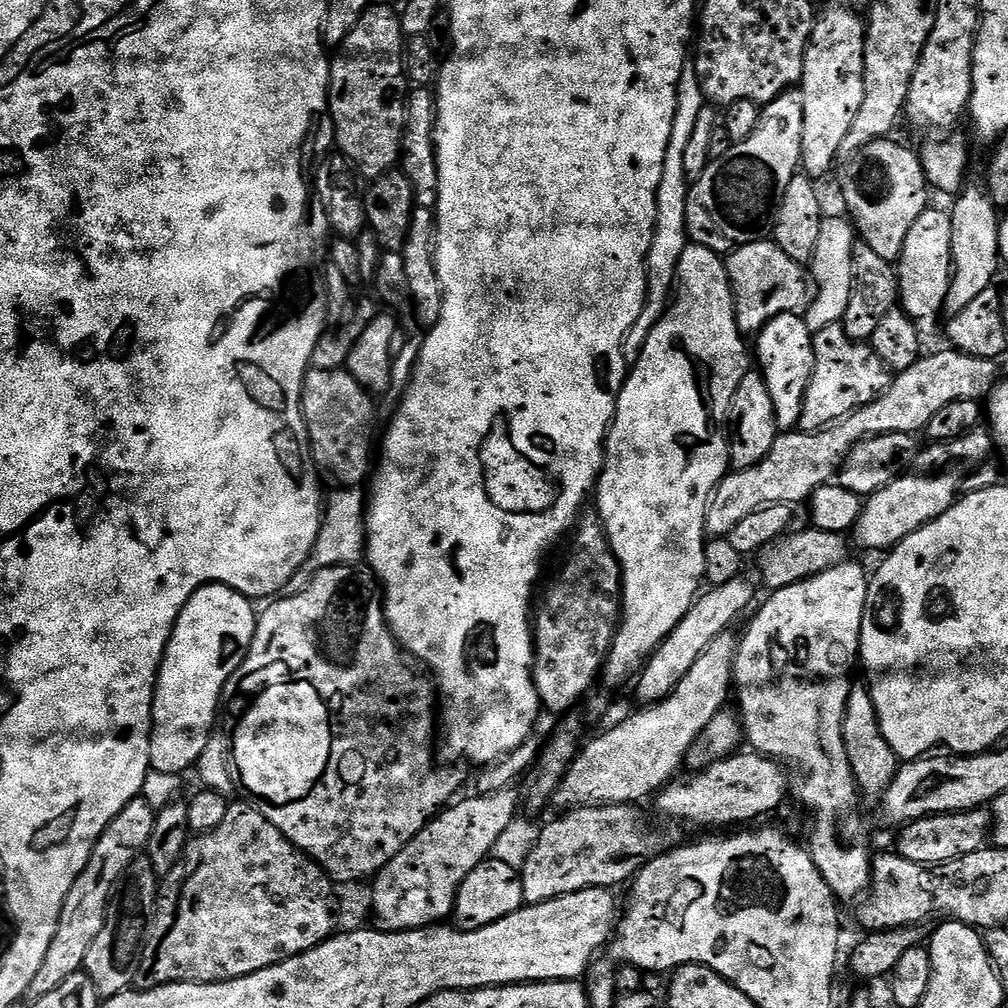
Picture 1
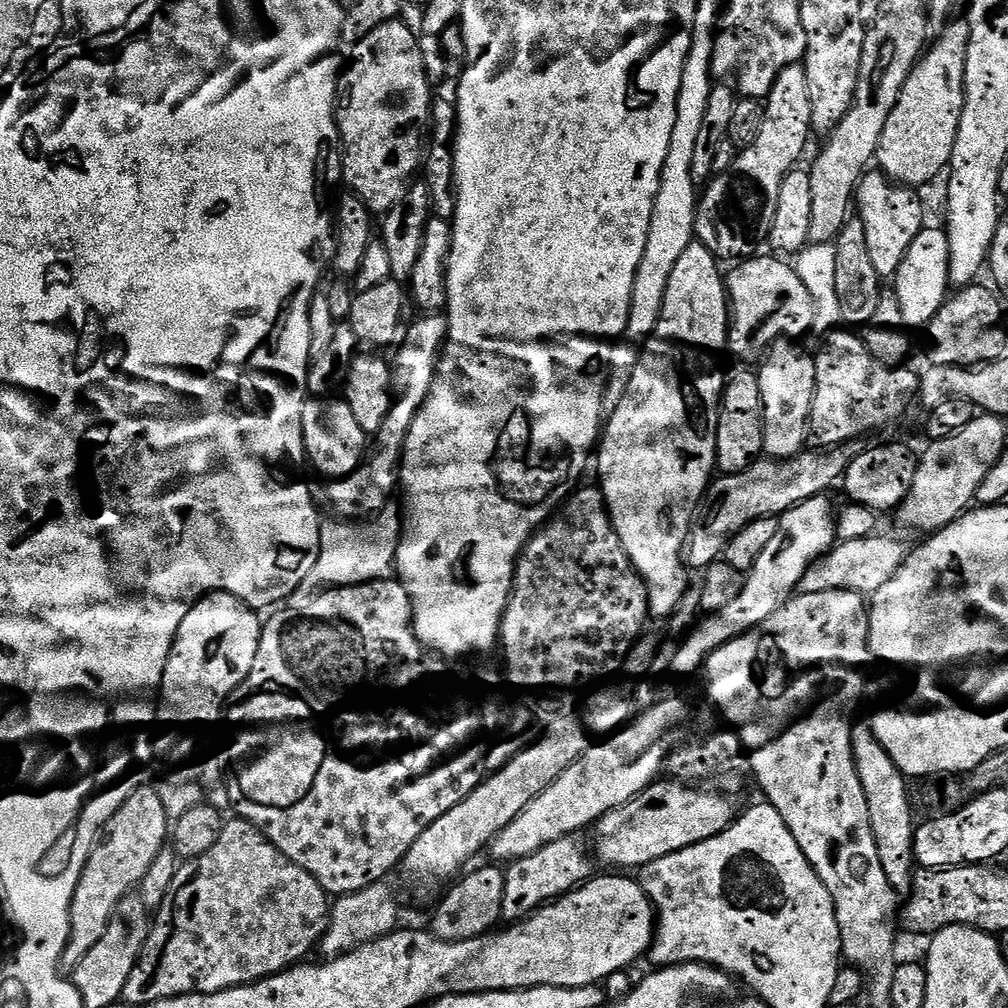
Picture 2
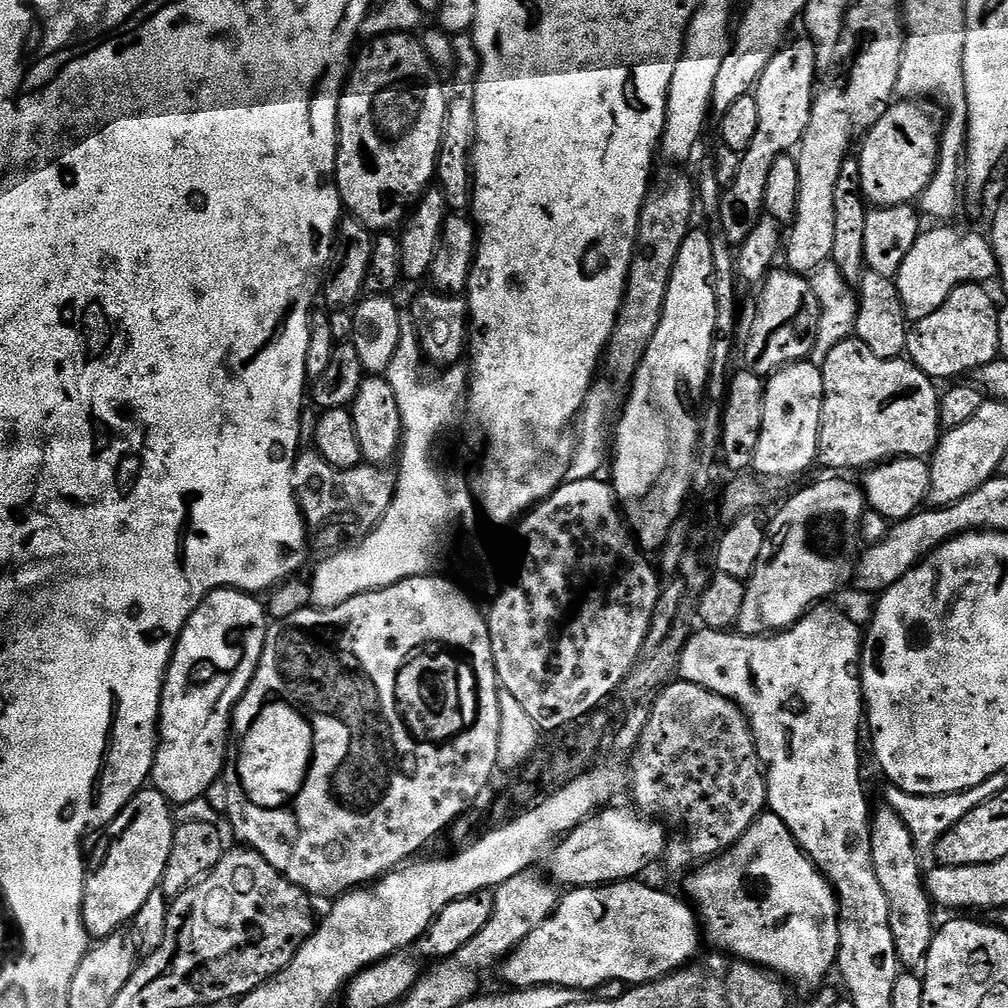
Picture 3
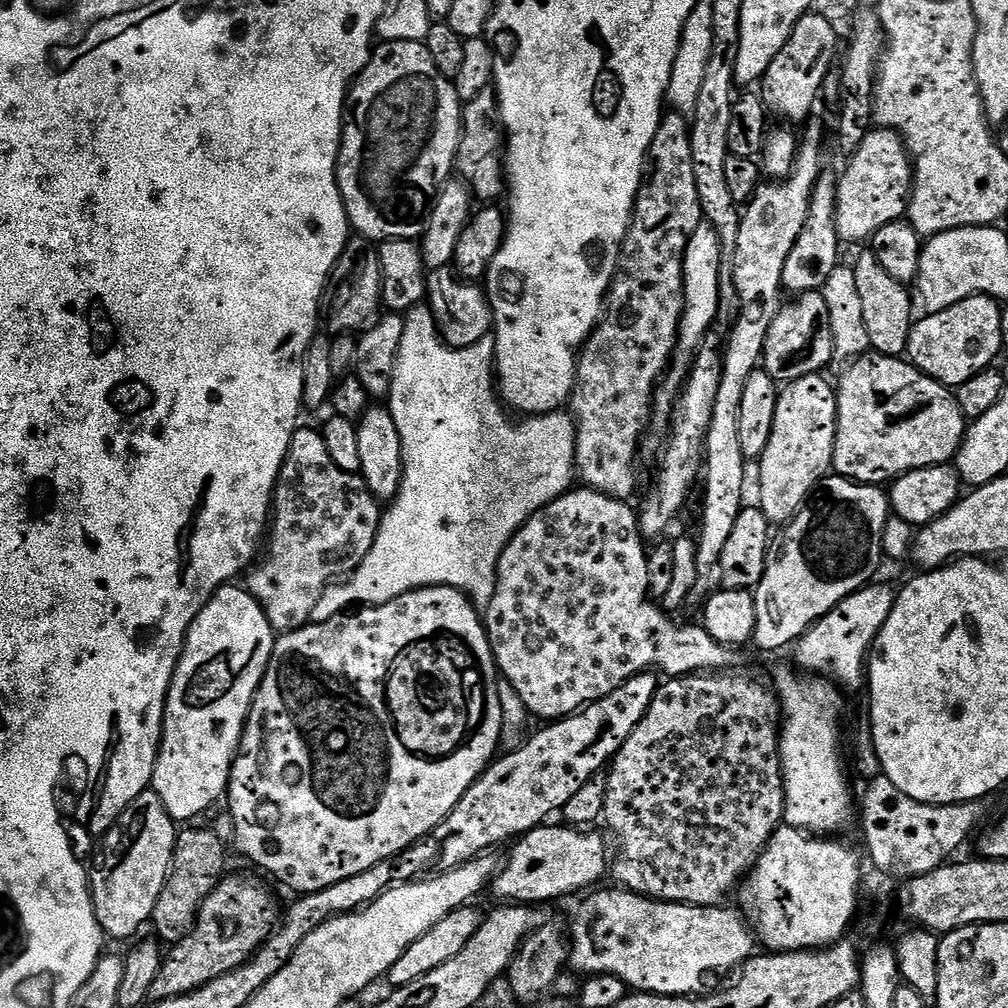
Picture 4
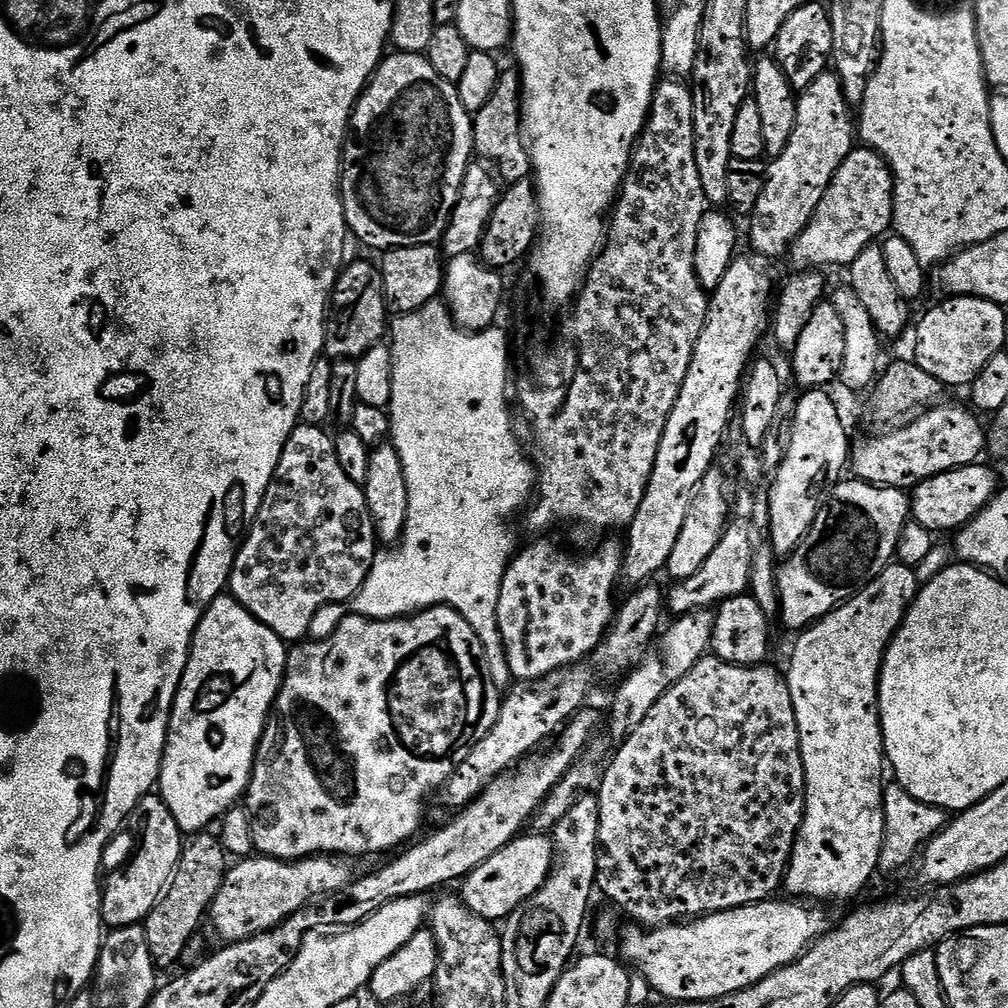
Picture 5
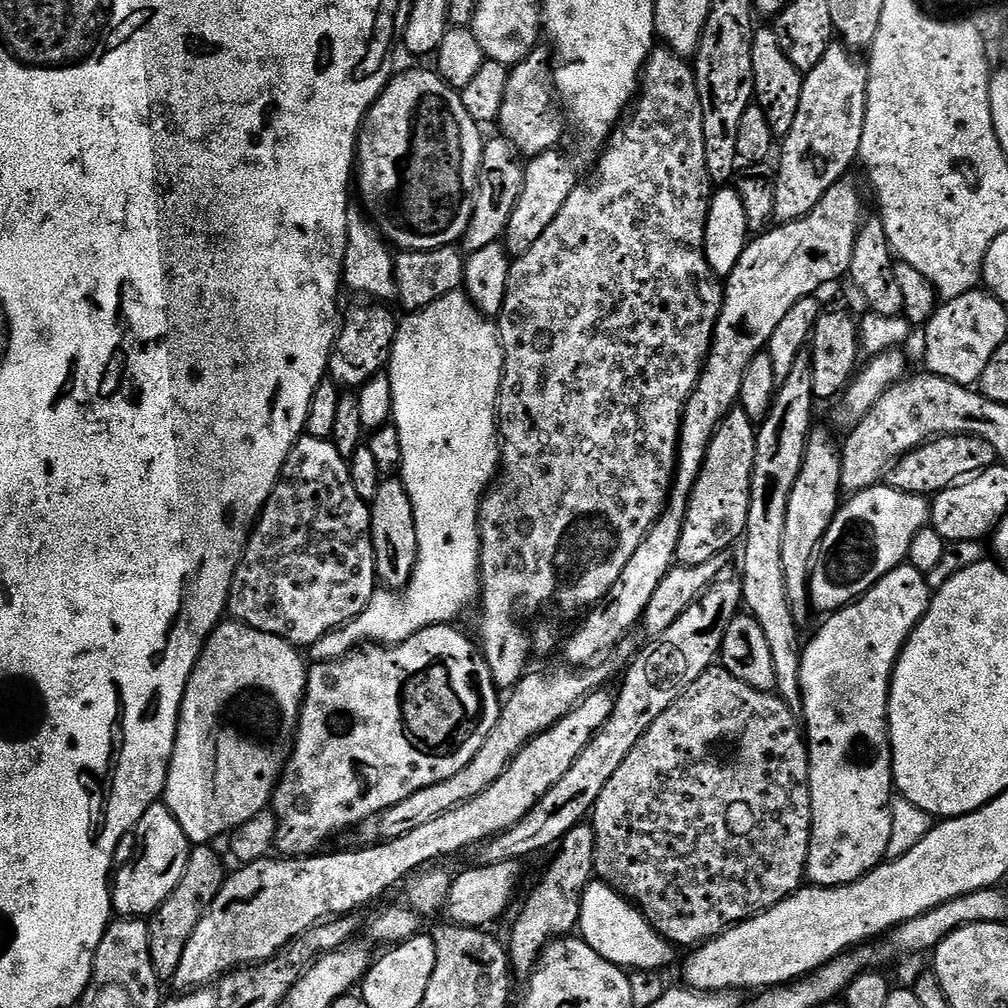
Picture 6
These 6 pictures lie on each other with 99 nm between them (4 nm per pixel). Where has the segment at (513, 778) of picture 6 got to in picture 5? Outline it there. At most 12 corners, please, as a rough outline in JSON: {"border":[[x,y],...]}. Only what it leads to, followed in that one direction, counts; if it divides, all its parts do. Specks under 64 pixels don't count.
{"border":[[335,854],[229,867],[210,909],[224,942],[249,940],[352,883]]}

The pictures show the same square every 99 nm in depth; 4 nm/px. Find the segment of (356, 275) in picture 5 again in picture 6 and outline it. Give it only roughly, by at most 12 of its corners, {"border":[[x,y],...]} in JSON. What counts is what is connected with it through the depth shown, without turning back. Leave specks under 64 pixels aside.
{"border":[[380,302],[343,313],[327,371],[358,390],[392,359],[398,320]]}

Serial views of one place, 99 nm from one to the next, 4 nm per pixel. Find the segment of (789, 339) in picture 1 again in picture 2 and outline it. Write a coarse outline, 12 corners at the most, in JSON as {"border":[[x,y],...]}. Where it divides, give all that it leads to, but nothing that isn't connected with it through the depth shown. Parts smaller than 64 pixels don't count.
{"border":[[777,342],[758,368],[764,452],[805,451],[816,361]]}

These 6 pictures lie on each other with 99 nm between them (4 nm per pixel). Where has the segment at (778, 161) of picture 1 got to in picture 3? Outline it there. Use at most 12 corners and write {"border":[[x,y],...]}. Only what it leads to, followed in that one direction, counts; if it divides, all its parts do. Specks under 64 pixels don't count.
{"border":[[791,40],[756,83],[758,134],[723,189],[732,246],[765,215],[770,166],[810,126],[816,46]]}

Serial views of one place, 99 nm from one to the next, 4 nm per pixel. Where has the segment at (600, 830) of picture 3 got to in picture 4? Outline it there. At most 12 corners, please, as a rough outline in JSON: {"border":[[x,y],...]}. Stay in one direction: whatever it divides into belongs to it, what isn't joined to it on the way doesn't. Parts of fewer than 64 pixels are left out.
{"border":[[535,828],[490,885],[497,901],[540,906],[609,875],[603,838]]}

